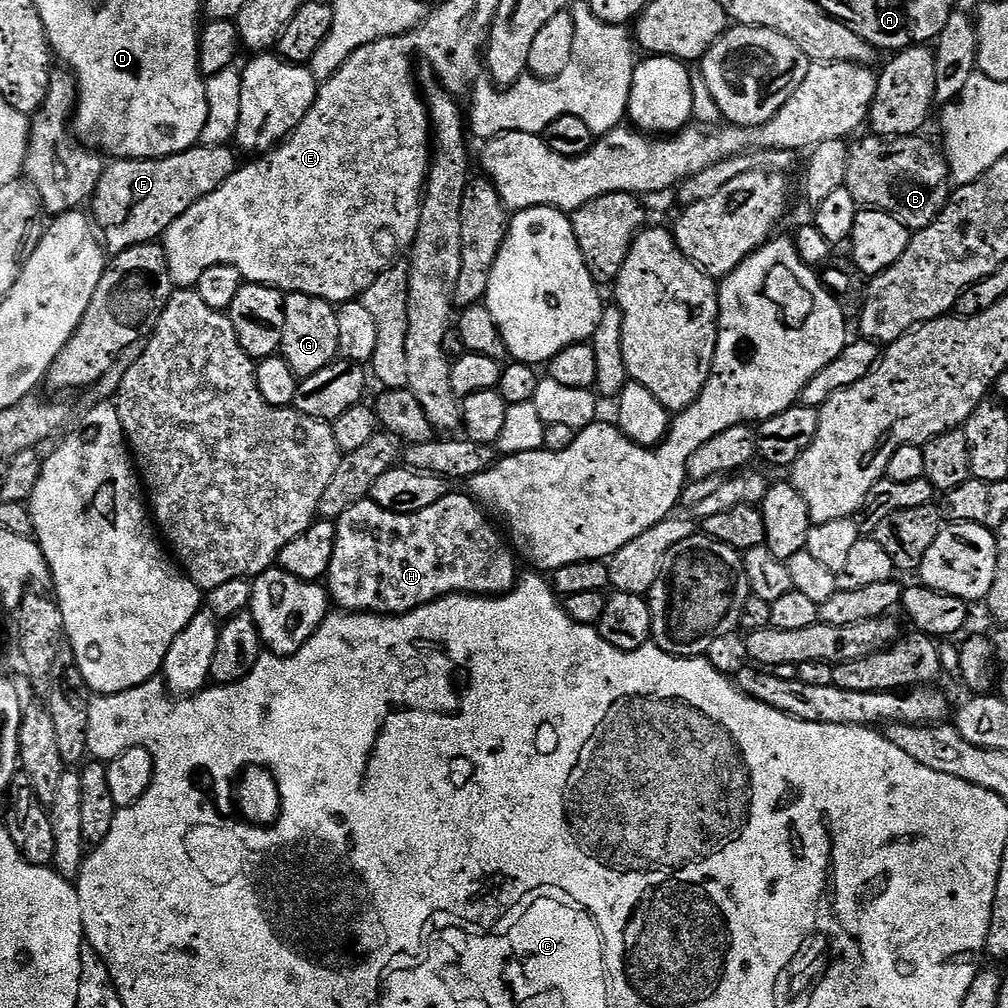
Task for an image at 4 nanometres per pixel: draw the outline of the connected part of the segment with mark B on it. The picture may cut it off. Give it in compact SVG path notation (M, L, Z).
M875 134L861 135L860 141L857 144L854 142L848 144L848 161L846 162L846 182L844 187L850 190L850 194L854 194L857 205L863 206L868 210L875 210L878 212L885 212L890 214L890 218L894 218L898 222L902 222L902 226L907 228L909 233L920 232L926 226L930 226L930 222L934 222L934 218L938 218L938 214L946 207L950 199L950 177L948 175L948 157L944 155L939 147L936 148L928 140L923 140L923 135L917 134L915 136L877 136Z

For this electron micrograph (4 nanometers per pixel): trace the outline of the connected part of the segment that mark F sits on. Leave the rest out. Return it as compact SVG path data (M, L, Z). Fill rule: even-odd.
M203 145L187 148L185 152L179 152L173 156L159 156L157 160L113 159L105 167L102 178L96 187L96 194L90 201L90 209L92 208L93 212L91 215L94 217L95 223L99 227L100 224L104 227L102 240L107 251L115 254L122 250L130 250L130 246L159 241L168 227L178 218L182 218L182 214L186 214L186 210L190 210L190 206L194 206L194 202L206 198L206 194L210 194L214 190L218 190L218 186L222 186L222 182L226 182L226 178L235 174L238 167L235 154L237 155L228 146Z

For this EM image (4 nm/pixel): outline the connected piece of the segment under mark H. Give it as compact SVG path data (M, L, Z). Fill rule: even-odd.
M467 494L443 496L434 506L414 514L382 510L369 498L350 506L335 526L334 558L330 558L326 587L331 603L346 612L405 616L444 596L502 596L518 583L517 553Z

